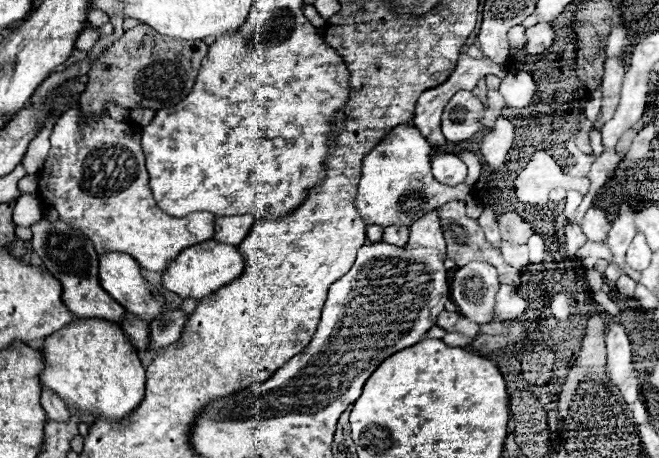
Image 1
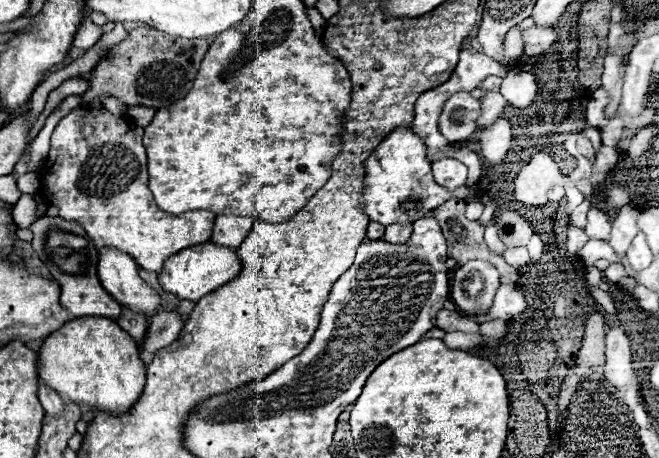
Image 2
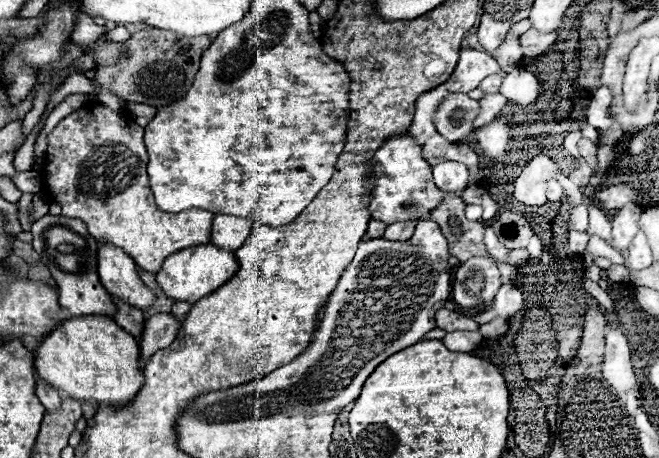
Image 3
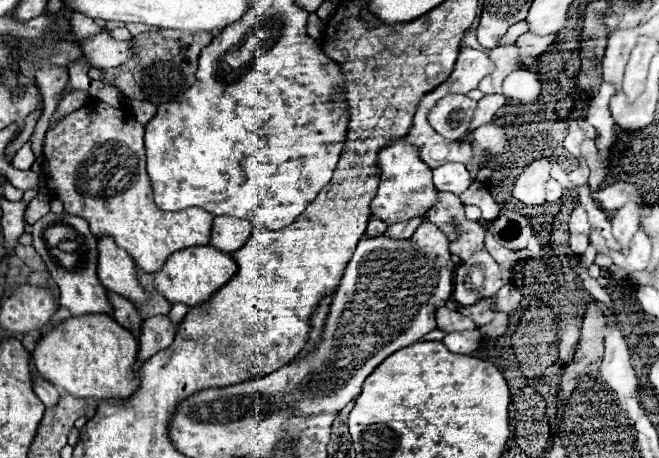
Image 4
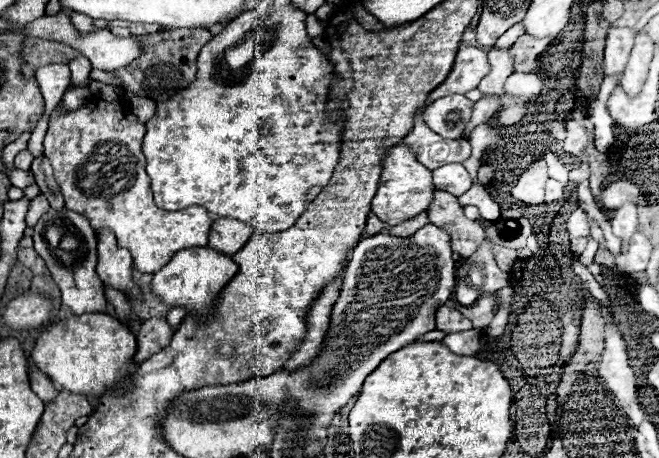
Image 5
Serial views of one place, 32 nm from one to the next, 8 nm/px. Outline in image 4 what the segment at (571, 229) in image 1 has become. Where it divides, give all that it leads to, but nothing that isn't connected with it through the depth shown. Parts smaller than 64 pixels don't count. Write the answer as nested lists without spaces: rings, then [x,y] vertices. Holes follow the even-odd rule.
[[[571,234],[569,247],[575,254],[584,253],[589,243],[589,236]]]

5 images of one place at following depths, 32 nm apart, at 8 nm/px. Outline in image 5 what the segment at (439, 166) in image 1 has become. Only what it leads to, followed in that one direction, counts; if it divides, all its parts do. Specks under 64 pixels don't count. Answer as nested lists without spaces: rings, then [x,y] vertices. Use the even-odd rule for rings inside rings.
[[[444,164],[432,170],[432,178],[438,190],[450,192],[454,196],[462,196],[472,186],[472,178],[468,176],[468,170],[462,164]]]

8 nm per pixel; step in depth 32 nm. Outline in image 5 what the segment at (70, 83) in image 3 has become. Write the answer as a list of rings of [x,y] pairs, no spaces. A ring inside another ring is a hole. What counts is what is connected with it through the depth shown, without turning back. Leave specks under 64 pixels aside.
[[[79,54],[69,63],[69,67],[72,76],[71,85],[87,86],[92,68],[90,61],[83,55]]]

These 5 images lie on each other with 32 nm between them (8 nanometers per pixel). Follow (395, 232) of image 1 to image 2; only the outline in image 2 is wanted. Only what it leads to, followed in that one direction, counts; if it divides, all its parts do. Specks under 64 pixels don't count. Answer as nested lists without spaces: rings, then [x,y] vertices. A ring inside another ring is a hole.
[[[392,224],[386,226],[384,240],[392,244],[404,244],[410,240],[410,234],[412,234],[412,224]]]

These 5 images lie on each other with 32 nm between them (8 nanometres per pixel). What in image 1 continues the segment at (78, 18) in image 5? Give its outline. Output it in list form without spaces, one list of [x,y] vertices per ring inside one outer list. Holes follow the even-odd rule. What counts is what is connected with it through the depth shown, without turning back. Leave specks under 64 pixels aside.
[[[87,23],[75,42],[75,48],[88,52],[97,43],[99,38],[97,28]]]

